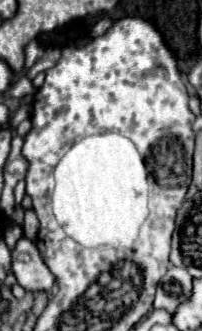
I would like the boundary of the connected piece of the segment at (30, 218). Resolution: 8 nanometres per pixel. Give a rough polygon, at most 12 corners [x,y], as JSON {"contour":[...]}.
{"contour":[[33,209],[25,211],[23,231],[31,241],[37,237],[39,219]]}

